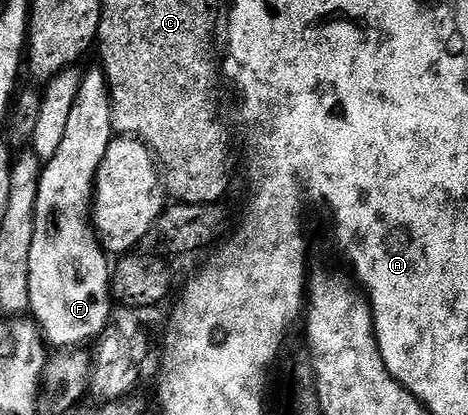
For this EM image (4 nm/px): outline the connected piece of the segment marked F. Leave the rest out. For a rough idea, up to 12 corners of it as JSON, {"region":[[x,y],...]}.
{"region":[[102,68],[82,74],[42,166],[30,316],[48,346],[111,321],[113,269],[89,220],[113,140]]}

